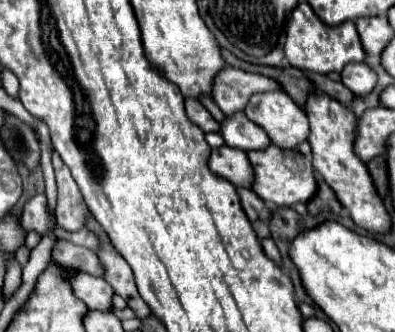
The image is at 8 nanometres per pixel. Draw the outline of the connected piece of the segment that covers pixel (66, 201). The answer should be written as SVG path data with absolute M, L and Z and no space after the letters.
M52 156L52 164L56 170L56 182L58 182L58 202L56 202L56 222L60 228L68 232L76 232L84 228L84 220L88 214L88 208L82 200L82 194L70 176L70 170L64 166L60 156Z

